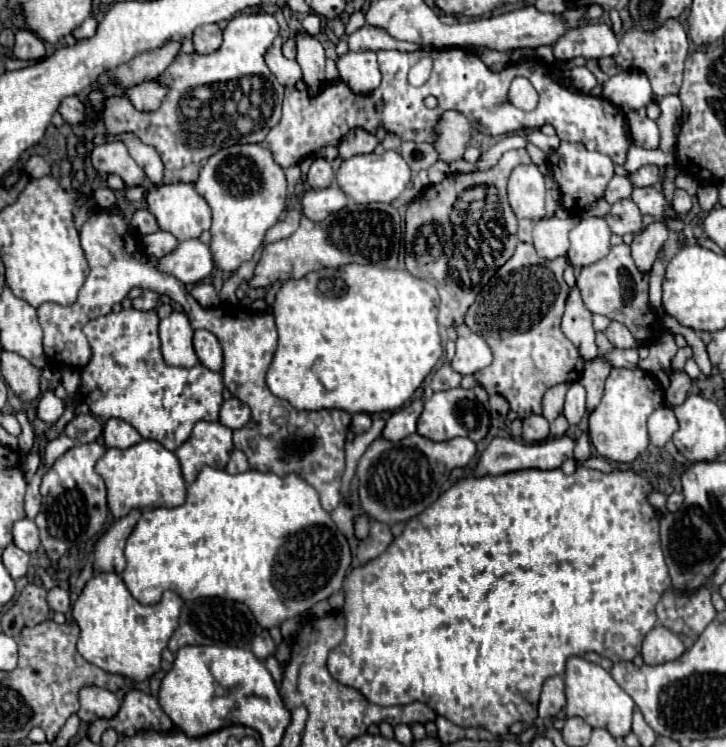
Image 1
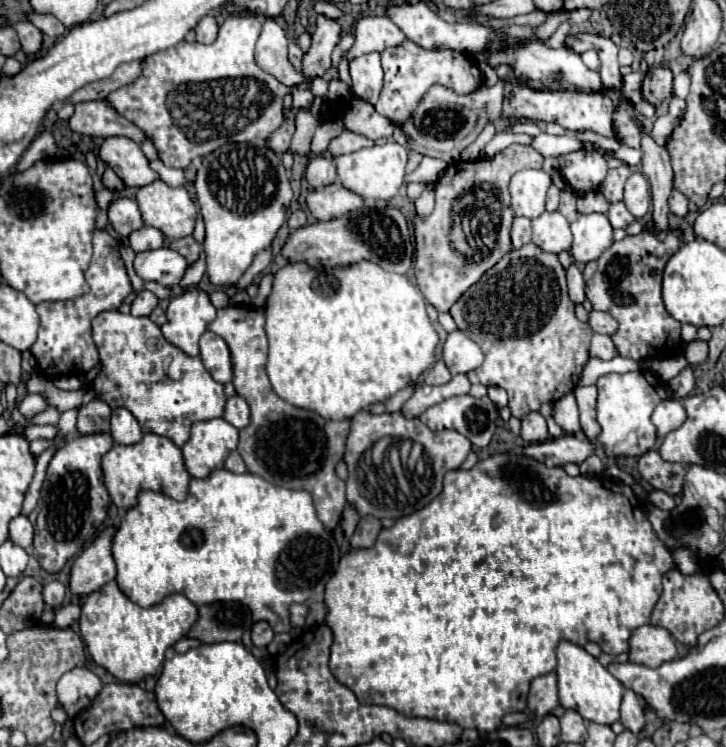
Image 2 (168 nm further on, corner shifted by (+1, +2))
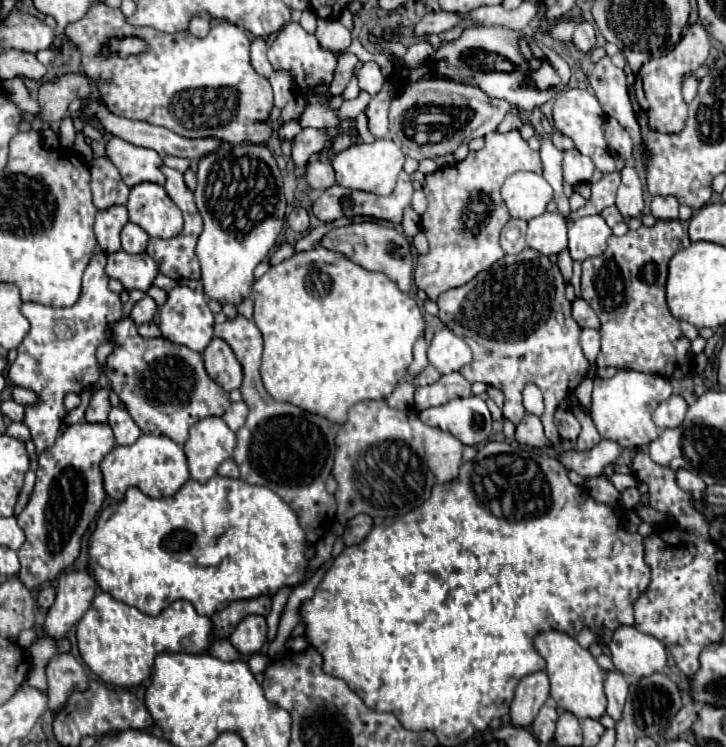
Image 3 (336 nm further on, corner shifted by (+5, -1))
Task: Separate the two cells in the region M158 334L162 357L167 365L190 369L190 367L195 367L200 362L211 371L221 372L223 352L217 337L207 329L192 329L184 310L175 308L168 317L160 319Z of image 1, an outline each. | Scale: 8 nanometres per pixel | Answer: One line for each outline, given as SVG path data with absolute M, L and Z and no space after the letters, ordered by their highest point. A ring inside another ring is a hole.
M175 308L168 317L160 319L158 334L162 357L167 365L190 369L199 364L192 342L194 329L184 310Z
M196 329L194 330L192 342L199 362L211 371L221 372L223 352L217 337L207 329Z

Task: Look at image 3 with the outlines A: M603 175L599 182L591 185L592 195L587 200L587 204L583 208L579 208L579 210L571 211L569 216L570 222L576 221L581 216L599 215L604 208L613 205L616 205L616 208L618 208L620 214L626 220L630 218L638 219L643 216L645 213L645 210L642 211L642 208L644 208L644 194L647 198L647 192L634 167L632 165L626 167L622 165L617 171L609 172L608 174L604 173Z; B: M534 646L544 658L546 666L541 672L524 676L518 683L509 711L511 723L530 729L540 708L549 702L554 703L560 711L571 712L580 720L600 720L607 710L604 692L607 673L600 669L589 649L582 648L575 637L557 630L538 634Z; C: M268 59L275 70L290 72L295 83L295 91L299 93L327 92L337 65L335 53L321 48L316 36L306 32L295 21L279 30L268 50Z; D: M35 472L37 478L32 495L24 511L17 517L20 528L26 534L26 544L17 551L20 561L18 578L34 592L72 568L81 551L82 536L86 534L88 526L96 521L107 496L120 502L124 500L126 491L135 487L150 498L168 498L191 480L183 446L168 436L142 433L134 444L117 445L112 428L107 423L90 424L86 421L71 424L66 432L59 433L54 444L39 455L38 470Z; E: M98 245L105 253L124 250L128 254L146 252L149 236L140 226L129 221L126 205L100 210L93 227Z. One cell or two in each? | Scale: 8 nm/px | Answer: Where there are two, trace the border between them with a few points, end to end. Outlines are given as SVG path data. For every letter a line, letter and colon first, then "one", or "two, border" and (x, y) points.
A: two, border (619, 168), (620, 182), (614, 198), (615, 204)
B: two, border (545, 670), (548, 678), (550, 701)
C: one
D: two, border (116, 445), (99, 463), (103, 490), (107, 495)
E: two, border (128, 220), (121, 229), (121, 248)

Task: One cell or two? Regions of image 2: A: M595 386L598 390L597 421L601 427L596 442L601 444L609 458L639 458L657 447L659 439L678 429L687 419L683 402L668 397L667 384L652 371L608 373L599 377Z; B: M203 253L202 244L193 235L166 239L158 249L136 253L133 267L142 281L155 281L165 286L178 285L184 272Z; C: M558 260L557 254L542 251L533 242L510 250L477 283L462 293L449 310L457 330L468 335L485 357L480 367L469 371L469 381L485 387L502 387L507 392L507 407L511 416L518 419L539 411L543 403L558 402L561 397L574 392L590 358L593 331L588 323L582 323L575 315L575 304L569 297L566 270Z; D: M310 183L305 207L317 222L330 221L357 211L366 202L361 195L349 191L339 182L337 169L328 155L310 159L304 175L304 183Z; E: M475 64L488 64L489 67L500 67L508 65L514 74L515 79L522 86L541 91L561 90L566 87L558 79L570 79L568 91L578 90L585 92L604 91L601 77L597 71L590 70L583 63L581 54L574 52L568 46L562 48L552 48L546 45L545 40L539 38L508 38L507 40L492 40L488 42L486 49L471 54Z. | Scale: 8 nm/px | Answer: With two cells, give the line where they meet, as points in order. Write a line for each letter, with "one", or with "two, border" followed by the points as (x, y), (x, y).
A: two, border (667, 397), (653, 409), (650, 415), (650, 420), (655, 426), (658, 439)
B: two, border (162, 246), (177, 251), (189, 265)
C: one
D: two, border (338, 182), (324, 186), (310, 189)
E: one

